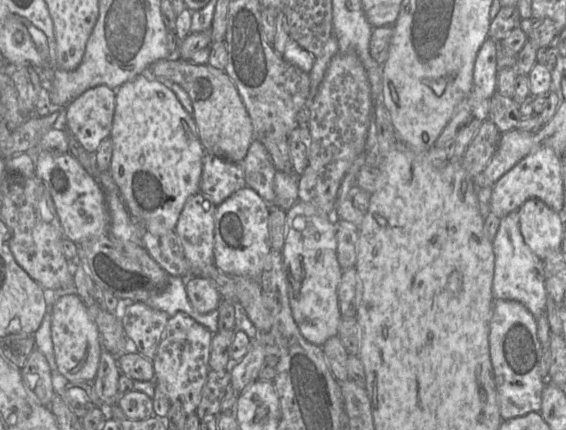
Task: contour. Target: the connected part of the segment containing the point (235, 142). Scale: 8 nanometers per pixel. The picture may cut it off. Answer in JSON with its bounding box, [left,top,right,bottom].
[145,60,254,162]

